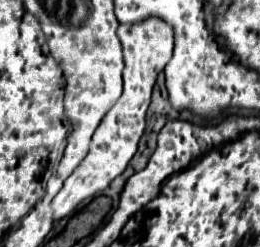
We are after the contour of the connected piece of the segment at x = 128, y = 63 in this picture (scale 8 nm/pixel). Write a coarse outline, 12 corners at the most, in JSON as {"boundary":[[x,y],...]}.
{"boundary":[[161,18],[121,24],[123,94],[53,198],[75,214],[127,168],[157,74],[173,52]]}

